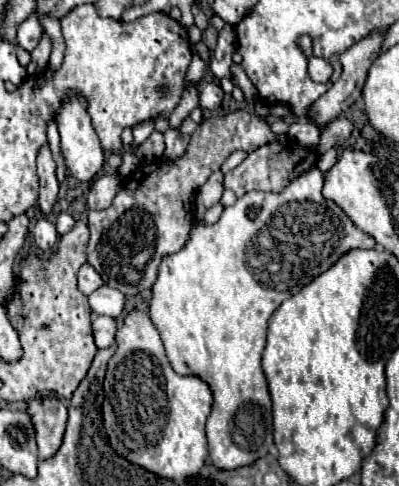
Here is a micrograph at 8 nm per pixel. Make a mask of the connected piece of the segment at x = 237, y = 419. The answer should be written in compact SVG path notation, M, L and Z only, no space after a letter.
M302 174L298 180L292 180L286 186L286 190L280 192L280 194L270 194L270 192L248 192L248 194L244 194L242 198L236 200L236 204L232 204L230 208L226 208L222 212L220 220L214 226L202 226L202 222L196 222L192 226L190 238L184 244L184 248L180 252L176 252L174 256L166 256L166 260L162 260L162 264L160 264L158 280L152 288L150 320L160 332L160 338L162 338L164 348L166 348L166 356L168 356L174 372L182 374L182 376L198 376L212 390L214 404L212 404L212 414L208 418L208 424L206 424L206 436L208 436L210 460L212 460L214 468L218 468L218 470L236 470L240 466L248 466L248 464L256 462L258 458L266 456L268 448L272 446L272 406L270 406L270 394L268 394L268 388L266 388L266 378L264 378L264 372L260 368L260 356L262 356L262 350L266 346L266 330L268 330L270 316L278 310L278 306L284 300L298 294L306 284L310 284L322 272L332 268L346 252L350 252L354 248L364 248L364 250L376 248L376 242L374 242L372 236L364 234L360 228L356 228L354 222L346 216L346 212L336 202L326 200L322 196L324 180L326 180L324 174Z

